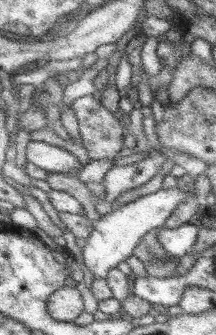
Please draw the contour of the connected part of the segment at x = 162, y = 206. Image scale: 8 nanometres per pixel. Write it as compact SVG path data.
M170 188L156 191L148 195L140 196L126 205L114 207L110 213L103 215L94 223L93 232L87 237L82 249L82 261L86 269L96 277L105 280L108 272L117 267L127 257L132 255L136 244L147 231L162 227L170 214L178 207L178 204L186 201L189 193L186 190Z

